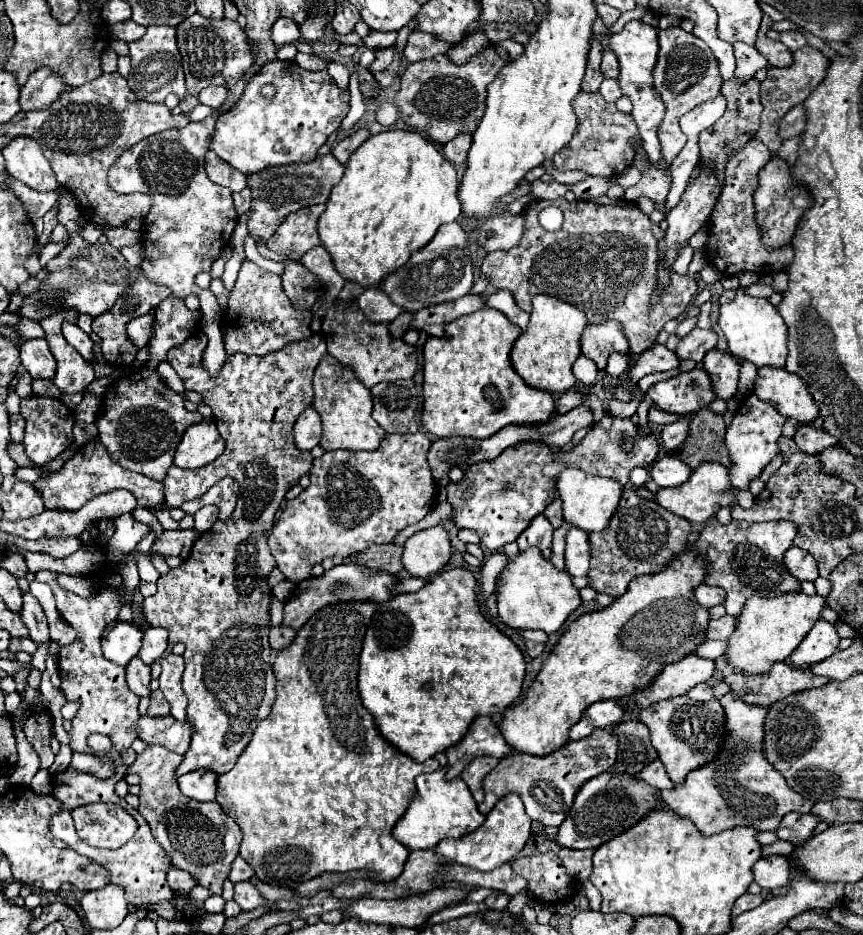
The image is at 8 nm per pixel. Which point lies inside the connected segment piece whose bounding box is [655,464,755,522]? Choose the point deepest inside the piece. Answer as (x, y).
(697, 500)

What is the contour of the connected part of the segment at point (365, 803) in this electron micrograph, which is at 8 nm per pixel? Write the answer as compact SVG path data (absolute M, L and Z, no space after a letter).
M373 600L331 604L305 622L297 638L275 658L277 700L269 718L257 726L233 770L219 776L217 802L239 824L243 832L239 854L253 866L255 878L261 882L295 888L323 874L359 870L367 870L379 882L393 882L403 872L409 848L393 838L393 826L417 794L415 778L423 772L435 772L439 762L419 764L403 756L379 736L373 716L361 704L357 692L359 652L375 608Z

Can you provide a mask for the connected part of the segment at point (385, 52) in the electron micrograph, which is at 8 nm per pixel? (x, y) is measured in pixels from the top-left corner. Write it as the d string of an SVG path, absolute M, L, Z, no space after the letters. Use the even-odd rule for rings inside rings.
M379 48L375 54L377 54L375 60L369 64L369 72L371 72L371 74L387 70L387 66L389 66L389 64L393 62L393 58L395 58L395 50L393 50L393 48Z

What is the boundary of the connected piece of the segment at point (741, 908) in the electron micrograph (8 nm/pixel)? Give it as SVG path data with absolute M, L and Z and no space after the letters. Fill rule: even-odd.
M745 892L741 898L737 898L737 902L735 902L735 906L733 906L733 918L739 916L741 912L747 912L747 910L757 908L761 902L763 902L763 896L753 896L753 894Z

